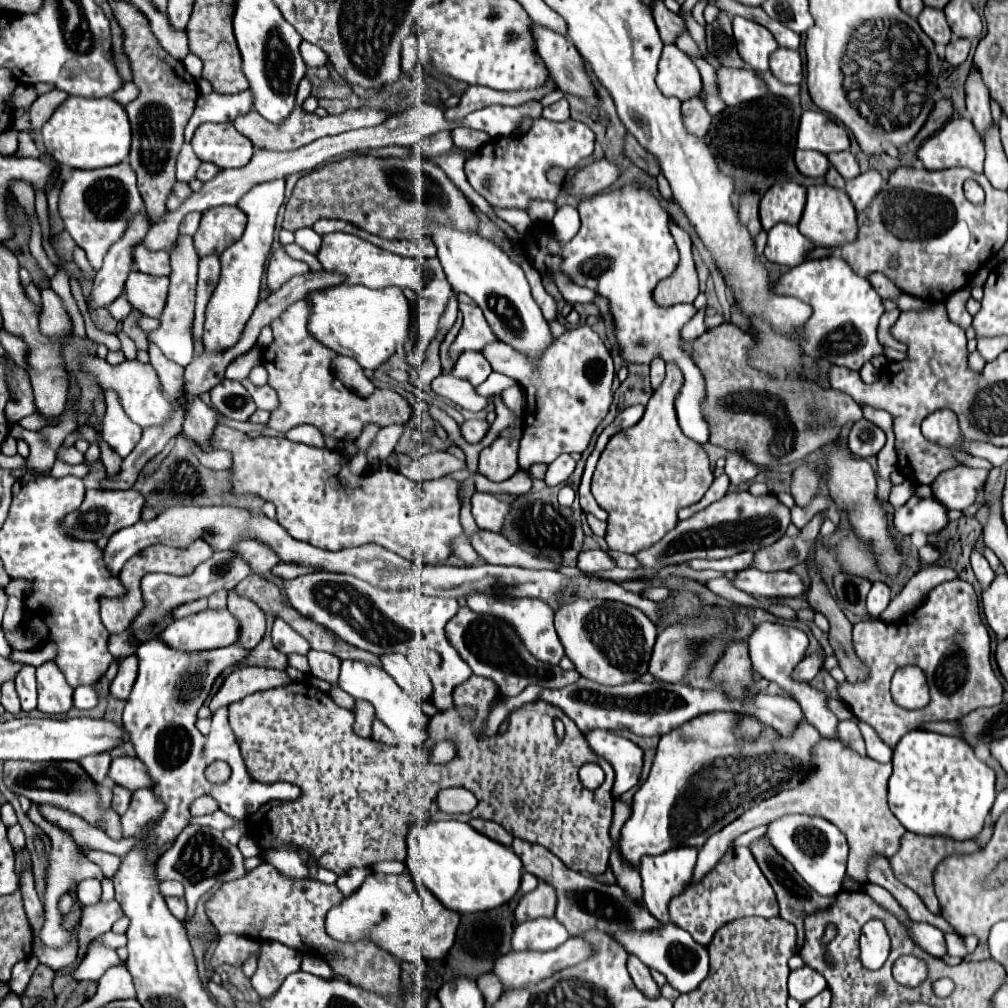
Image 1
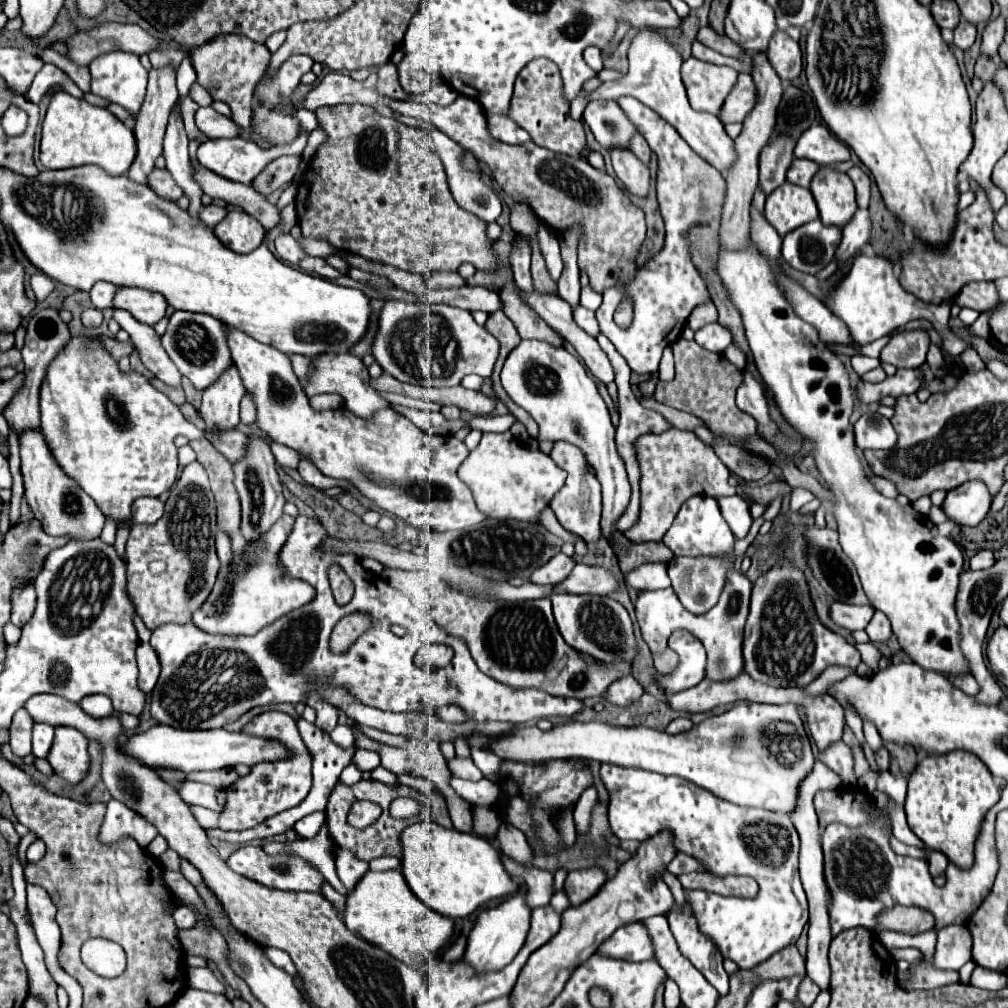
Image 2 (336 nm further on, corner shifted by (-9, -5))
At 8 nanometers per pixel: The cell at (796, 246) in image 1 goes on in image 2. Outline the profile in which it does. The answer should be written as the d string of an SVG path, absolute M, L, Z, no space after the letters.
M813 220L783 238L783 258L799 272L817 274L835 256L841 244L841 230L837 226L823 226Z

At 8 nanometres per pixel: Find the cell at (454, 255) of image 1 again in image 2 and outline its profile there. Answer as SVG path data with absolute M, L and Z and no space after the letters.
M521 340L505 360L501 384L509 398L527 410L539 424L539 440L567 440L585 452L587 462L591 468L595 468L595 476L603 488L601 532L605 538L609 538L609 534L615 530L613 522L627 508L631 486L625 464L615 448L615 428L611 424L607 404L597 392L593 378L587 376L585 366L565 346L553 346L541 340Z

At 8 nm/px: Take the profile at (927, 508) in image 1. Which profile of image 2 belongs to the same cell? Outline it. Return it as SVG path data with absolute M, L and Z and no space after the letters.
M965 482L965 486L947 492L943 512L959 526L977 526L989 512L991 496L983 482Z

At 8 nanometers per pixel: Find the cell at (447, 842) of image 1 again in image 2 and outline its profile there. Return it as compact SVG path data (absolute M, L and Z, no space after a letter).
M423 820L403 830L401 844L401 872L409 888L431 910L443 916L465 918L483 904L515 894L519 888L515 878L505 870L501 852L477 834L449 830L433 820Z

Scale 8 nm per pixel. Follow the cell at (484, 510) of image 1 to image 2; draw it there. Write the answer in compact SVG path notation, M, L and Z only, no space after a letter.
M225 324L225 328L227 328L227 344L231 350L231 358L239 368L245 388L255 396L257 424L261 432L267 434L269 440L285 444L313 458L313 462L321 472L325 472L325 476L351 480L355 488L361 490L361 494L365 494L367 498L371 498L381 510L395 514L397 518L405 520L405 524L409 526L425 528L429 532L445 532L445 530L461 530L467 526L475 526L487 518L477 508L471 488L467 488L465 482L457 476L459 466L469 456L467 446L461 440L457 440L455 436L431 436L423 432L419 426L415 426L409 418L397 414L391 408L381 410L381 414L377 414L373 422L361 422L361 418L353 418L353 414L349 414L345 408L315 412L311 410L309 400L299 386L299 380L291 368L287 354L281 354L273 346L253 340L251 336L243 334L241 330L229 324Z

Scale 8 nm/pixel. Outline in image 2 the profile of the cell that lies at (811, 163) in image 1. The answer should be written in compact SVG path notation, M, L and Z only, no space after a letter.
M793 160L789 172L787 172L787 180L791 184L797 184L797 186L803 186L803 188L809 188L813 176L817 174L819 170L819 164L811 162L811 160Z

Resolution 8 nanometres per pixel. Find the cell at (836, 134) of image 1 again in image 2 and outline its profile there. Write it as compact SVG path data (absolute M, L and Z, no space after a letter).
M815 124L807 128L801 138L797 140L795 146L795 158L807 158L817 162L819 166L823 164L835 164L849 160L849 148L837 140L827 126Z

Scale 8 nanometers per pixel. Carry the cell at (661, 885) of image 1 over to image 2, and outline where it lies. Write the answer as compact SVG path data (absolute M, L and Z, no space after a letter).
M687 900L683 910L669 910L667 920L681 954L717 988L719 994L727 994L729 974L723 970L723 956L715 942L697 928L697 918L693 914L691 902Z

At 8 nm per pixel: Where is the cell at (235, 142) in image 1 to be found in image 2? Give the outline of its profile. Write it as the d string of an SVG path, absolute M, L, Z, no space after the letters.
M239 136L207 140L197 150L197 158L205 168L241 184L251 184L271 160L283 154L289 154L289 150L263 150L253 140Z

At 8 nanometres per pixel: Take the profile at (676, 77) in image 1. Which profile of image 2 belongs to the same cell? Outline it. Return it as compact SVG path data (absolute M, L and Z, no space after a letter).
M691 56L681 66L681 78L691 106L701 112L717 114L725 102L725 96L733 88L733 82L737 80L737 72L729 70L727 66L701 62Z

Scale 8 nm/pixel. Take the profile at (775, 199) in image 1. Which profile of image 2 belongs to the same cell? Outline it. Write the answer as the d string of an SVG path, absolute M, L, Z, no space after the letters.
M785 182L767 196L765 218L777 230L777 234L785 238L785 234L797 226L817 220L819 212L811 190Z

